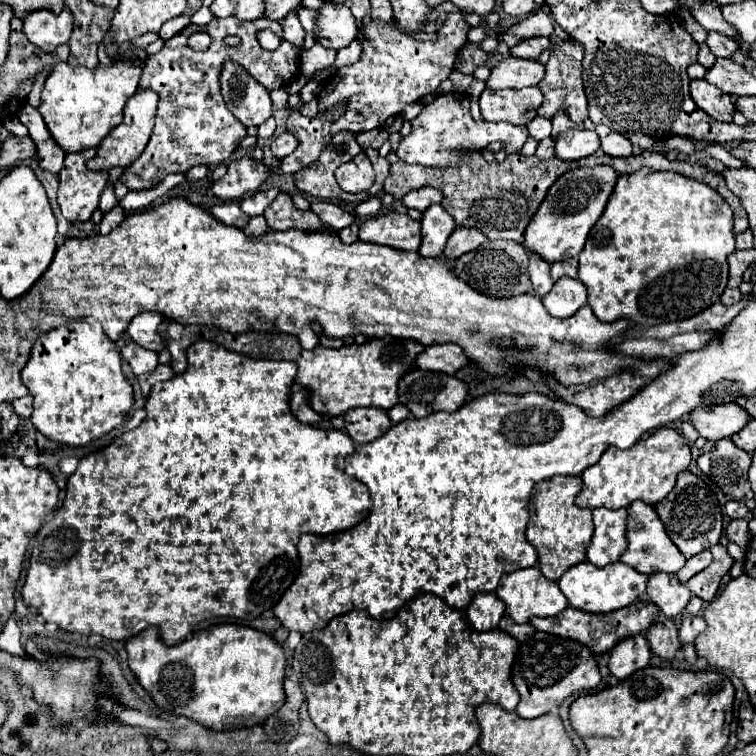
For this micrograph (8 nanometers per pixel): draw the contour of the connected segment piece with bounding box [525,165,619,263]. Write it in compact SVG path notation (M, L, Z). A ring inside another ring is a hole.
M599 165L591 169L579 167L579 169L569 169L567 173L563 173L555 181L555 185L551 185L539 211L531 219L525 231L525 247L549 263L577 257L587 241L591 227L601 217L605 203L617 183L617 177L619 175L615 175L611 165Z

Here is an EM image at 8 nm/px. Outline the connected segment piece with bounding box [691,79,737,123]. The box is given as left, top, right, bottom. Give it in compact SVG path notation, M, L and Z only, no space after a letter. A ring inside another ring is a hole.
M697 79L691 81L691 97L693 101L713 119L717 121L733 121L733 113L735 113L735 99L721 93L715 85L707 83L705 79Z

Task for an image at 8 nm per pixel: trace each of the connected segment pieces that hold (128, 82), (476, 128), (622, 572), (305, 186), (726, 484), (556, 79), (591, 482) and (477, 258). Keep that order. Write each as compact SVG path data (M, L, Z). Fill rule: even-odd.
M137 47L135 51L127 49L127 55L123 51L123 59L115 59L113 65L99 63L97 67L87 69L57 63L53 67L41 91L39 113L43 115L53 139L63 147L65 153L97 147L109 135L109 131L123 121L123 107L139 89L139 79L147 57L147 51Z
M443 93L437 99L421 109L421 113L411 121L411 133L401 139L397 147L397 157L405 163L417 163L423 167L451 167L451 163L459 163L461 151L481 151L485 145L499 141L507 155L519 153L525 145L529 133L527 127L511 125L511 123L487 123L475 121L469 111L469 97L465 93Z
M583 561L583 563L571 567L569 571L565 571L563 577L557 581L557 585L565 593L569 605L575 609L587 611L587 613L609 613L609 611L617 611L617 609L631 605L645 591L645 583L647 583L647 575L635 571L633 567L629 567L621 561L611 563L607 567L595 567L593 563Z
M341 131L335 134L333 139L327 144L327 149L319 155L319 159L317 159L311 167L307 167L307 169L295 173L295 185L299 187L299 191L309 193L309 195L319 197L319 199L339 199L339 201L349 201L349 203L359 203L359 201L365 201L365 199L377 195L379 191L383 191L383 181L385 181L385 177L387 177L387 173L389 173L389 161L387 161L385 157L381 157L379 153L377 153L377 187L371 187L371 189L367 189L367 191L363 191L363 193L347 193L347 191L343 191L343 189L337 185L337 181L335 181L335 169L337 169L339 165L343 165L343 161L351 161L351 159L355 157L355 153L361 153L361 151L363 151L363 149L357 145L355 133ZM337 144L343 145L345 149L339 151Z
M721 439L709 453L697 459L697 467L709 475L725 495L733 499L743 499L751 489L747 471L751 465L751 455L733 445L731 439Z
M571 39L567 41L559 41L551 47L551 57L545 65L547 73L543 77L543 81L539 83L539 89L543 91L543 105L539 107L539 115L545 119L553 119L555 113L565 111L569 115L569 119L573 123L583 123L589 113L587 113L587 97L583 91L583 81L581 81L581 59L583 59L583 47Z
M661 427L655 433L651 433L647 439L637 441L631 449L621 451L621 449L609 447L601 455L599 463L583 471L581 475L583 487L575 503L587 509L595 509L595 507L621 509L621 507L629 507L635 499L655 505L673 491L677 473L687 469L689 461L691 461L691 451L687 441L675 429Z
M485 241L479 249L469 251L461 255L455 263L455 273L467 281L473 289L489 295L489 297L513 297L513 295L523 295L531 293L531 281L527 273L527 251L521 243L515 241Z

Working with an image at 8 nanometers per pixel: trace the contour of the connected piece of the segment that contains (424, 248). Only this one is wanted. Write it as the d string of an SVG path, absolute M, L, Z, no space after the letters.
M431 205L423 211L421 219L421 247L419 253L423 257L441 257L447 245L447 239L455 231L455 221L441 205Z

